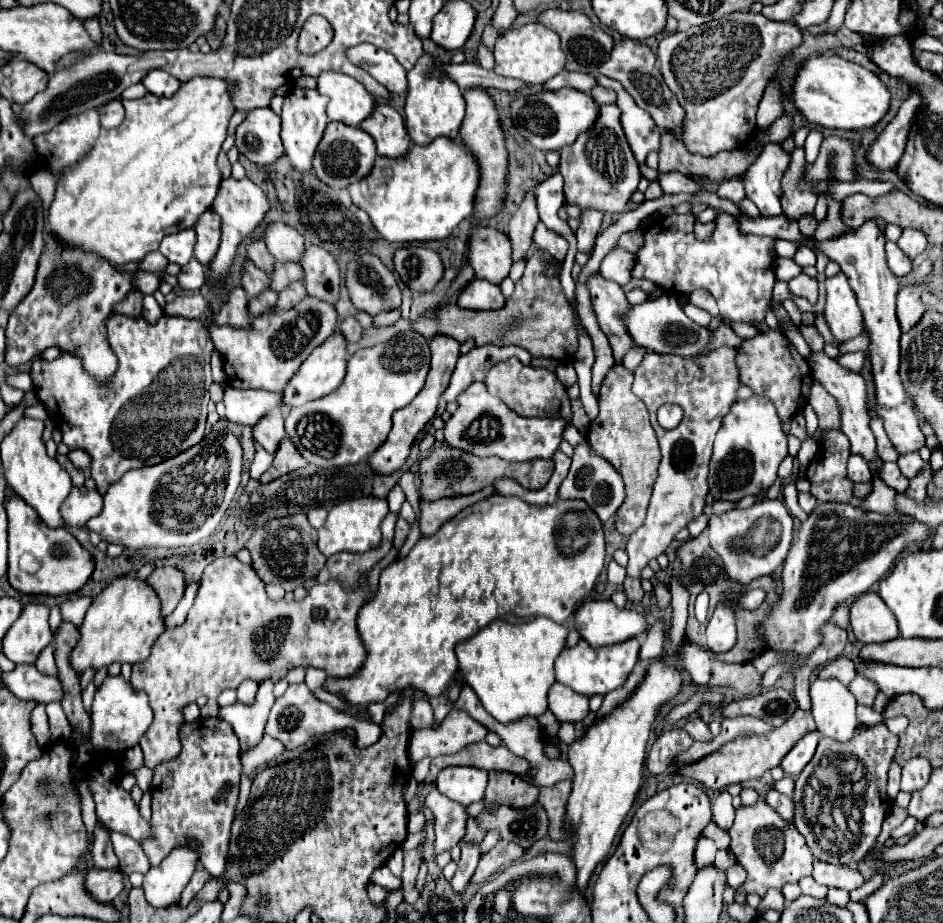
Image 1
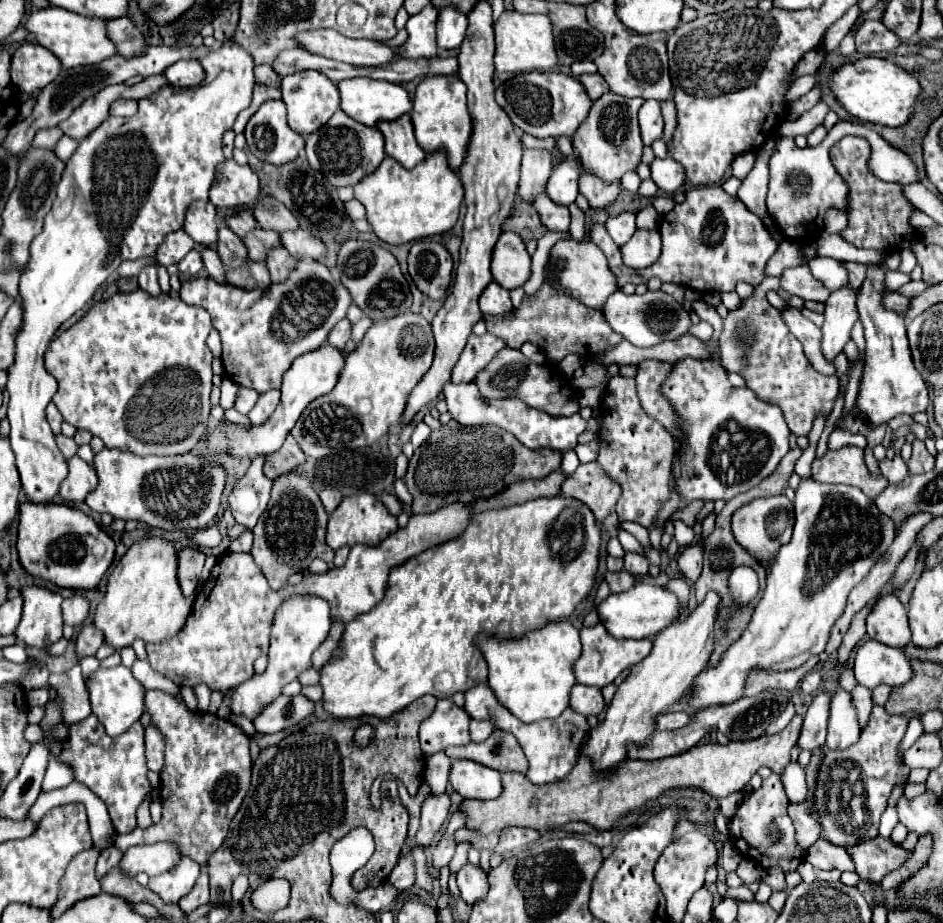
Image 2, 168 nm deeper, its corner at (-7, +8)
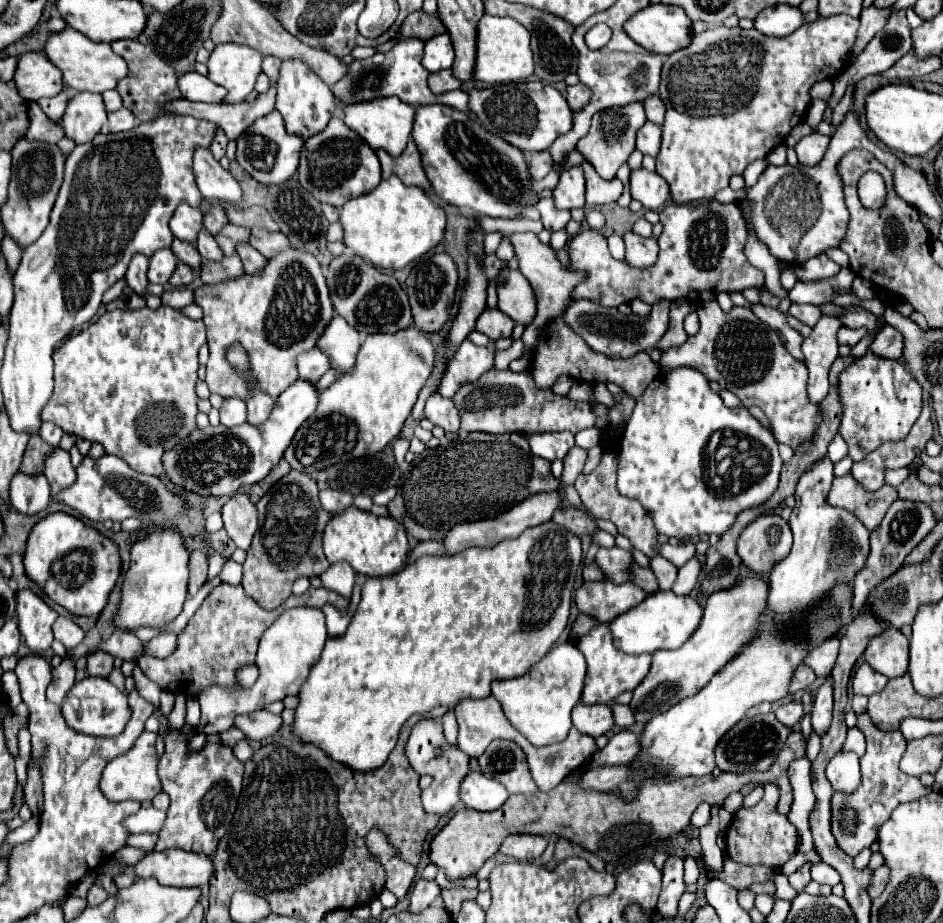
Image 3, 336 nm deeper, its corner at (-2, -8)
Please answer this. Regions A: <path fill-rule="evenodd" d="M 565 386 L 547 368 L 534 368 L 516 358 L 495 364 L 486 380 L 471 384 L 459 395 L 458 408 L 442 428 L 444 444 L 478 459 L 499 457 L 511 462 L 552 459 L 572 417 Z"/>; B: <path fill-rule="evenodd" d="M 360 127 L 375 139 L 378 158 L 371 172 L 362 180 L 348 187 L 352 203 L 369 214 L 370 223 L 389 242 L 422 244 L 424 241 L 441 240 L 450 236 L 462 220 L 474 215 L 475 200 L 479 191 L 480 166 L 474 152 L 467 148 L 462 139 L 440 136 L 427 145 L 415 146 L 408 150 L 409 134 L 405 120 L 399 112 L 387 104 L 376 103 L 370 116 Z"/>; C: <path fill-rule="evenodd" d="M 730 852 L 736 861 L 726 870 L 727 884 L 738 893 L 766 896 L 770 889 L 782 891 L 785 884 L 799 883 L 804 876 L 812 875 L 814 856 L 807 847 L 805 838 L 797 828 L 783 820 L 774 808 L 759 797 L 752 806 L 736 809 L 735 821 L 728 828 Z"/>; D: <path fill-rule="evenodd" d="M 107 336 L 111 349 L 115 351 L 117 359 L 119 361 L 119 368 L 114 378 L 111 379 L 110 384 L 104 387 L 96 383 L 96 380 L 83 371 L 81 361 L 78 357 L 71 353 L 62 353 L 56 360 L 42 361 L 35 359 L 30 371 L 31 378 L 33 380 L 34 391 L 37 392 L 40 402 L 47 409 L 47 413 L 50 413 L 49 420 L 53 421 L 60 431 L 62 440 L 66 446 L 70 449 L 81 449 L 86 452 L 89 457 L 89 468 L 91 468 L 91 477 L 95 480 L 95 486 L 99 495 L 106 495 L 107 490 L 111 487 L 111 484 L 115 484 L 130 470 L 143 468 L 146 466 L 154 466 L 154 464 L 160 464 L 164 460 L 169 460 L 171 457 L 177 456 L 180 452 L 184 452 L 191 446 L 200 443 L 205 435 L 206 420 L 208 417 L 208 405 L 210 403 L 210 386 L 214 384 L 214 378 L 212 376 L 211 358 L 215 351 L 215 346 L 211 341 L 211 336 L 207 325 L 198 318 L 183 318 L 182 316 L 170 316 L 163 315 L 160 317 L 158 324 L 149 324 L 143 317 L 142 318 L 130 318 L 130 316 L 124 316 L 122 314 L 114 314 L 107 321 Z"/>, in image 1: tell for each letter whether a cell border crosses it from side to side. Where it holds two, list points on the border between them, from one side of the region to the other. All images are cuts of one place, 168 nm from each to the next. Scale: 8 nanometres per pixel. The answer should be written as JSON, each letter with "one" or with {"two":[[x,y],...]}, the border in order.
{"A":{"two":[[484,381],[490,393],[519,415],[559,417],[568,420]]},"B":{"two":[[409,150],[396,157],[378,155]]},"C":{"two":[[735,861],[746,872],[744,881],[739,887],[735,888]]},"D":"one"}

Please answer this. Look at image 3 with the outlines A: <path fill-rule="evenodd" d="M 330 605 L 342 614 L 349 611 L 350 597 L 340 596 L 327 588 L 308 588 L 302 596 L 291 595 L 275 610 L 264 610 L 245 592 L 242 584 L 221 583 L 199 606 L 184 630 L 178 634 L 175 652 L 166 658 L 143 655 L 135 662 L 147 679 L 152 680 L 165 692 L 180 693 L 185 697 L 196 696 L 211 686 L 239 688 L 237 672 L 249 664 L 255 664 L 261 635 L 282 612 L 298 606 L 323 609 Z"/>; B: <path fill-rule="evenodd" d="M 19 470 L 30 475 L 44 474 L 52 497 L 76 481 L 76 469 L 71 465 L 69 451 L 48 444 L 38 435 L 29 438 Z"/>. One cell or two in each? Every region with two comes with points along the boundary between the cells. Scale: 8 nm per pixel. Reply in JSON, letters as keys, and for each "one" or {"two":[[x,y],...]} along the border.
{"A":"one","B":{"two":[[56,447],[44,460],[44,473]]}}

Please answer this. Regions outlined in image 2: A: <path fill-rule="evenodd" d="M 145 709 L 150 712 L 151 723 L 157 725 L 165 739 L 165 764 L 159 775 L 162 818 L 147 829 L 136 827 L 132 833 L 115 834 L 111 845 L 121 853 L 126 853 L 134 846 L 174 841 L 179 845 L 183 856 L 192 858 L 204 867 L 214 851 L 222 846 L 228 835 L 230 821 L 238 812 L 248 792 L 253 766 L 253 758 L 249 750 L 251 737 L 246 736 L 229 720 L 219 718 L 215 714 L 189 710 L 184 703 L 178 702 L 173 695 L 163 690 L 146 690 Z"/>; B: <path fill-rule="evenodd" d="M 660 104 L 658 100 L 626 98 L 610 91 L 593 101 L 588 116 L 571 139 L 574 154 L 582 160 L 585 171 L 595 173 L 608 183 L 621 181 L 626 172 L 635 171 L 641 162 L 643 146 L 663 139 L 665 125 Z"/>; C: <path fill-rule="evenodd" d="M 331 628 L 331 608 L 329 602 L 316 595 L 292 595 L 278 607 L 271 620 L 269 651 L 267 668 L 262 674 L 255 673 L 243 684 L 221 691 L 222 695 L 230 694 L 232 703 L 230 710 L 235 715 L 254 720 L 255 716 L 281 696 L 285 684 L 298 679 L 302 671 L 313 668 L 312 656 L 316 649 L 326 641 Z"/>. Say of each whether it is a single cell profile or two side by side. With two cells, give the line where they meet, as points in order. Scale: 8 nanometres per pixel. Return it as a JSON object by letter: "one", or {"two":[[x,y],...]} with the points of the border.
{"A":"one","B":{"two":[[645,100],[639,107],[637,114],[640,136],[644,144]]},"C":"one"}

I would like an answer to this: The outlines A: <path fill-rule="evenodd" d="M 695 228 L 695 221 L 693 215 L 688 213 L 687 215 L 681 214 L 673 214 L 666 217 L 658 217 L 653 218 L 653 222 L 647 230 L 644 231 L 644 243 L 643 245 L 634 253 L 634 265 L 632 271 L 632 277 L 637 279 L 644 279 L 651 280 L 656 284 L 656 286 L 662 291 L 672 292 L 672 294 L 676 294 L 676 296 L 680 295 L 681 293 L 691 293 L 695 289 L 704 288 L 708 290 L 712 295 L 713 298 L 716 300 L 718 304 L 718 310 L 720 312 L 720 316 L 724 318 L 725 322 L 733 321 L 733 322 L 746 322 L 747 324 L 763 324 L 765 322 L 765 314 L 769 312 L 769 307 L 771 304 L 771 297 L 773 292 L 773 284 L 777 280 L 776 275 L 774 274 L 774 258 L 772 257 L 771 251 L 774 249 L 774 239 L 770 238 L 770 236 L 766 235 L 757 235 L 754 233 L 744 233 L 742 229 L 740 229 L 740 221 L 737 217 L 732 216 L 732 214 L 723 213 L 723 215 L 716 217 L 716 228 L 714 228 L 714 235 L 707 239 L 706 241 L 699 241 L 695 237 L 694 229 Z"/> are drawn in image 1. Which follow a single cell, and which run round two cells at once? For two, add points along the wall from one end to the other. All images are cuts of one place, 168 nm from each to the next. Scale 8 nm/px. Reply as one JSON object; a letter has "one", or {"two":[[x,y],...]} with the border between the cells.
{"A":"one"}

